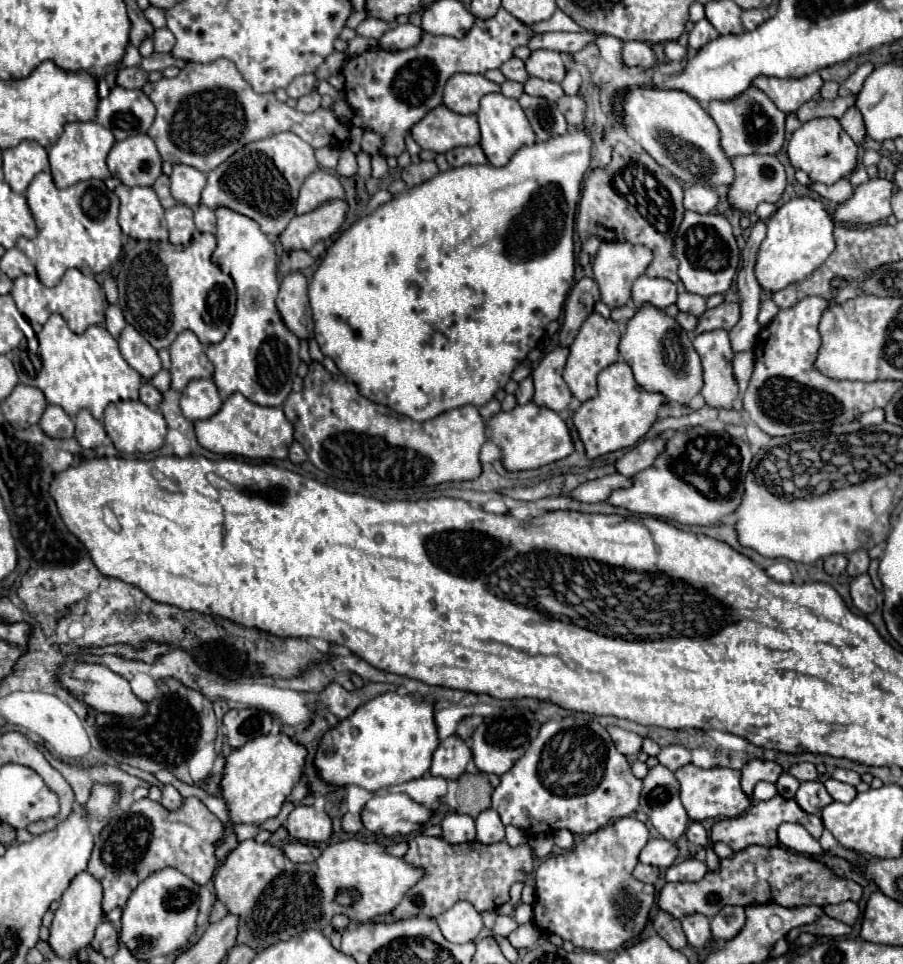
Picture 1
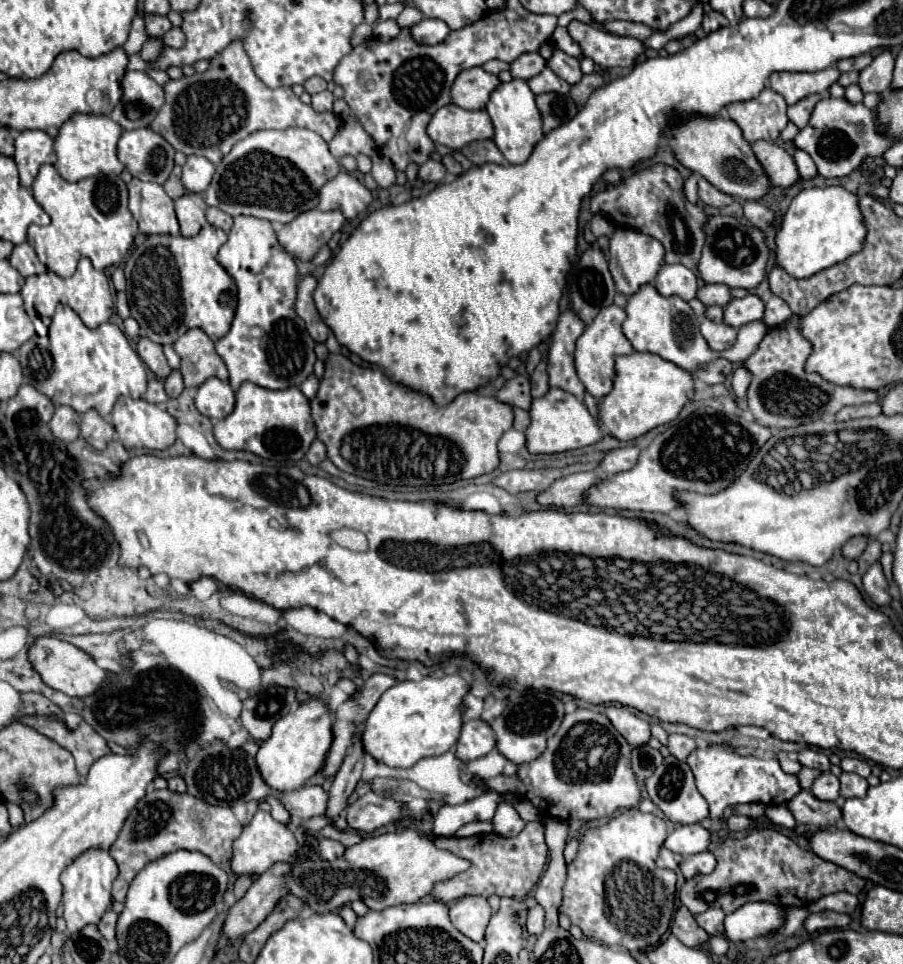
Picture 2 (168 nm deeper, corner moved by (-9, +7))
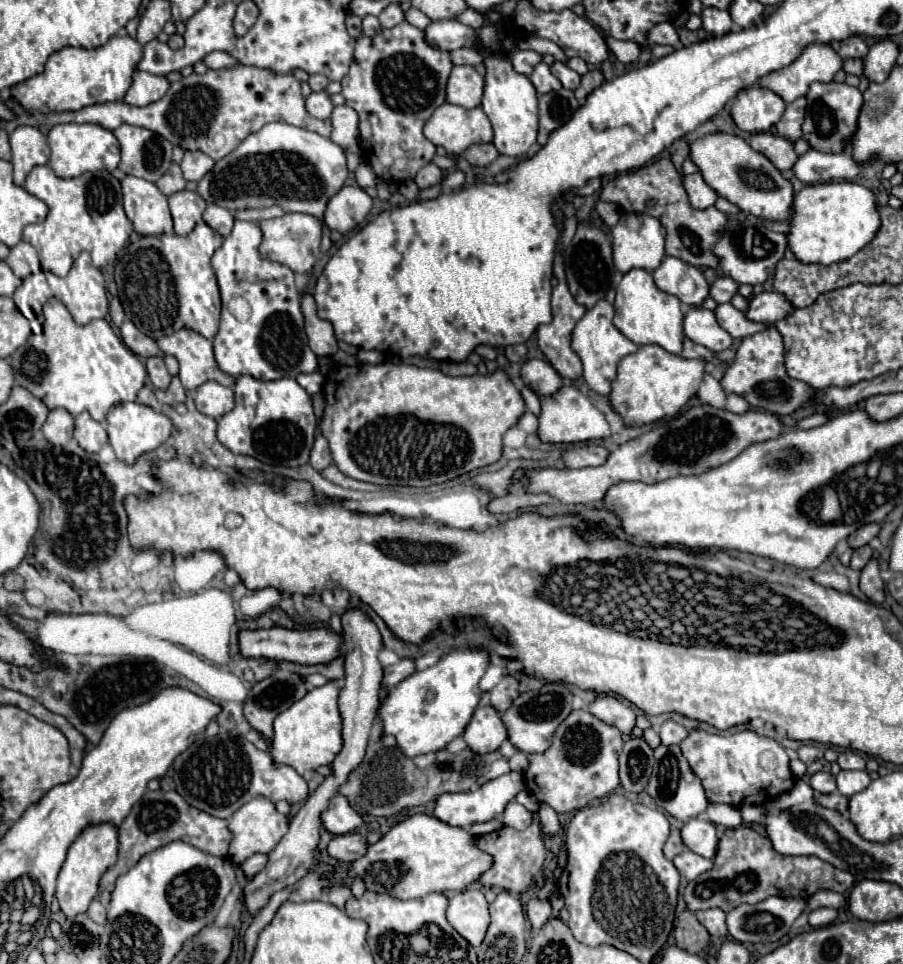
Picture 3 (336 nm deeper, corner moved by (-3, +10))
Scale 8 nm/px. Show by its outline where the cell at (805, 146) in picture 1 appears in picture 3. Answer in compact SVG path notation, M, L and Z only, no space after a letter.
M813 83L807 93L807 115L803 121L803 139L811 145L811 149L823 153L841 153L845 151L853 135L857 131L859 111L861 111L863 95L857 87L849 87L845 83Z

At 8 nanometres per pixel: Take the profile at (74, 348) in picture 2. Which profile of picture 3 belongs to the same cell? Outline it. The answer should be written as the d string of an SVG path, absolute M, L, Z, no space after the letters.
M51 299L43 305L43 335L33 335L25 345L21 345L17 355L37 355L45 353L41 361L13 361L17 385L29 389L39 397L49 409L67 409L73 417L81 411L89 411L95 421L103 421L107 411L121 401L135 401L137 391L145 385L145 365L143 361L125 347L121 337L113 331L111 323L105 319L91 321L89 325L77 325L67 311L67 307Z

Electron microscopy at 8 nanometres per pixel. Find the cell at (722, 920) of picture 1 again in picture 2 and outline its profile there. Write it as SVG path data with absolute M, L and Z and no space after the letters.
M747 902L725 918L725 936L731 942L743 942L767 936L785 922L785 908L771 902Z

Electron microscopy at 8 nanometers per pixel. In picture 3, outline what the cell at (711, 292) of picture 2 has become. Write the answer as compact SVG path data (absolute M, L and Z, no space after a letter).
M719 277L711 285L709 291L711 291L711 299L715 299L717 303L727 303L737 293L737 283L733 279L729 279L729 277Z

